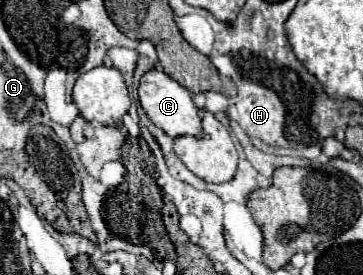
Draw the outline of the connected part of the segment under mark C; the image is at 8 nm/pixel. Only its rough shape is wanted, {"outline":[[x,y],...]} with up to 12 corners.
{"outline":[[161,69],[139,81],[147,117],[173,139],[199,137],[191,93]]}

